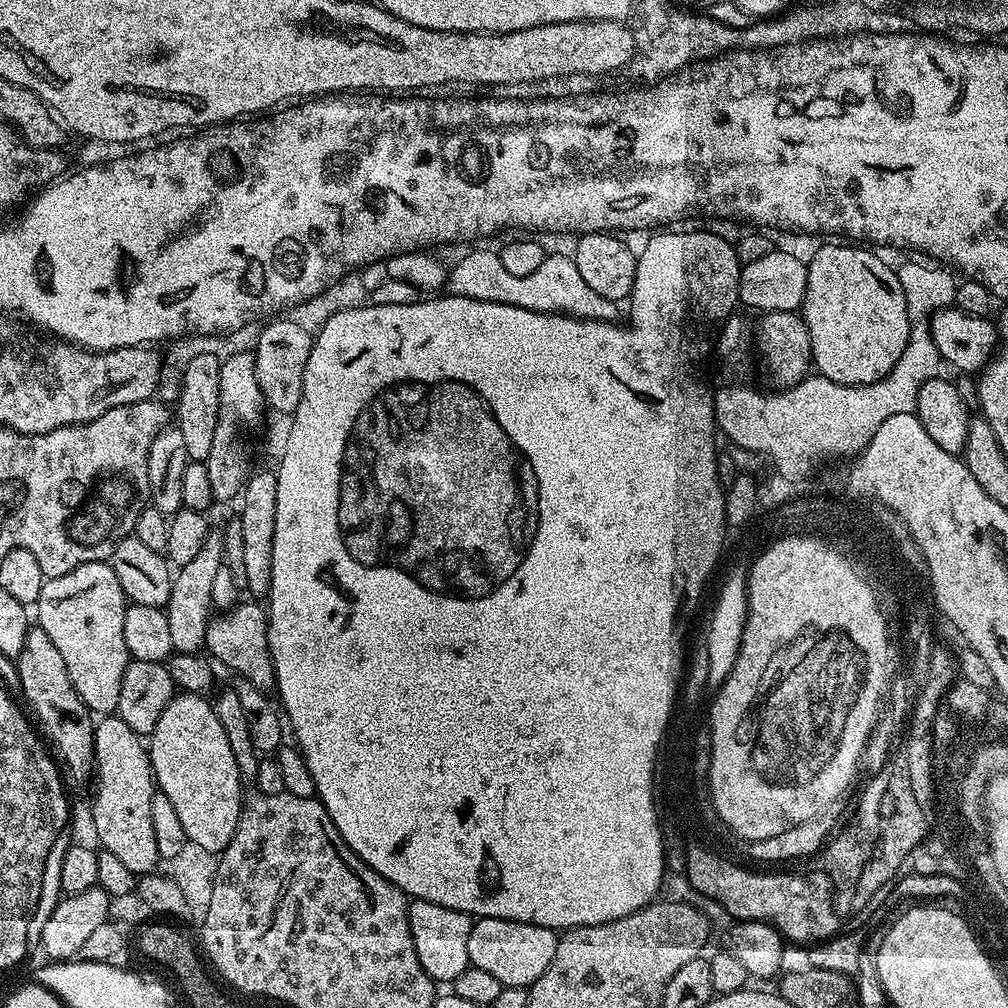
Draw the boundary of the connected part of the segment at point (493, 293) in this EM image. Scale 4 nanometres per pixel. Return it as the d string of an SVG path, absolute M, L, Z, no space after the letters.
M476 250L449 269L446 288L453 296L518 306L531 312L555 312L561 316L575 316L578 320L599 322L612 322L617 319L617 305L586 286L586 281L583 280L582 274L578 274L578 266L571 255L545 255L542 266L538 266L534 274L520 276L506 269L497 251Z

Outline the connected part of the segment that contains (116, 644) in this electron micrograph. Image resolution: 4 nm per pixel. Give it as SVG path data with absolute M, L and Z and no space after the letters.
M95 560L89 564L79 564L77 568L70 570L70 574L62 574L53 580L45 579L42 594L37 598L34 605L35 619L36 616L40 619L37 620L38 626L42 630L46 630L46 634L50 634L50 642L54 642L54 646L58 646L58 654L62 654L62 662L66 662L66 674L70 674L70 682L74 686L74 690L80 695L82 702L88 707L88 711L93 714L112 714L115 713L118 706L118 693L122 691L122 674L126 670L130 659L126 650L126 638L122 638L122 618L124 617L125 607L126 597L122 586L118 586L118 578L114 574L111 563L103 560Z

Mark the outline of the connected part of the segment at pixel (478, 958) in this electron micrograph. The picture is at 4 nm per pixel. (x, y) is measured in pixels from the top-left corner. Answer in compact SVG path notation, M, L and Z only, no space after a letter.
M489 916L477 919L470 930L470 942L466 942L468 951L468 963L478 970L486 970L493 978L498 978L506 988L518 986L529 989L542 974L546 974L546 966L554 962L554 950L556 949L557 933L551 927L534 926L526 922L514 922L502 918L490 918Z

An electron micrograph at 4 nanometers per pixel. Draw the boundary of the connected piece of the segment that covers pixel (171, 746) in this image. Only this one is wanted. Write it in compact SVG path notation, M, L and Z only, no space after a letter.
M200 694L173 696L154 726L147 749L155 787L174 802L188 842L219 854L234 838L240 821L242 777L216 709L204 698Z

